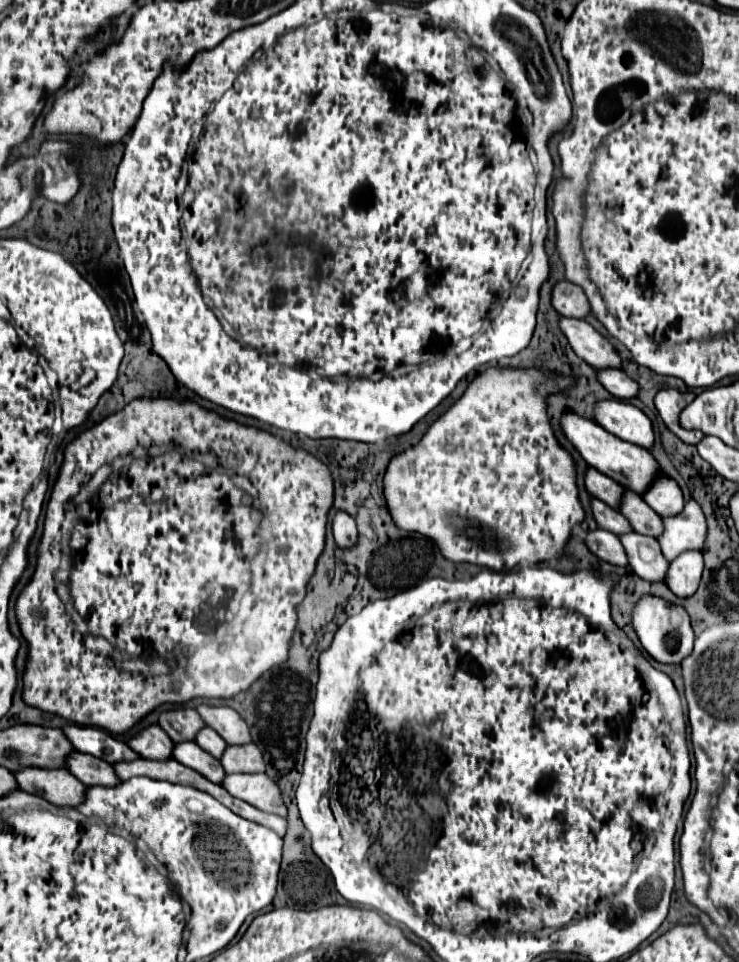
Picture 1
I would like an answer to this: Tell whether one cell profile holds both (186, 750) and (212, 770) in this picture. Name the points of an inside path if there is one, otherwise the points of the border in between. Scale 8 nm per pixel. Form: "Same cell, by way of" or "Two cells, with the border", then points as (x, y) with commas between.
Same cell, by way of (197, 760)

